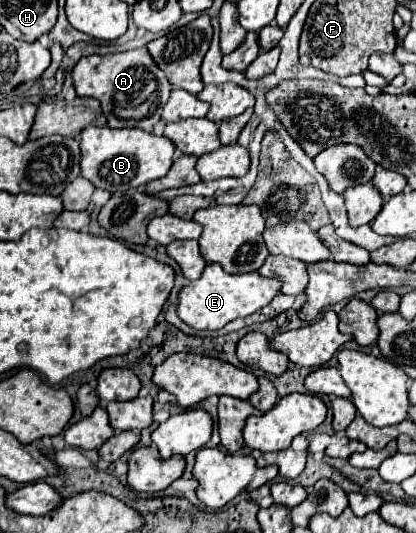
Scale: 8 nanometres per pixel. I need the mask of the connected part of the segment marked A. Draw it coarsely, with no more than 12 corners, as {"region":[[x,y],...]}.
{"region":[[145,47],[83,57],[107,127],[153,131],[173,89]]}

